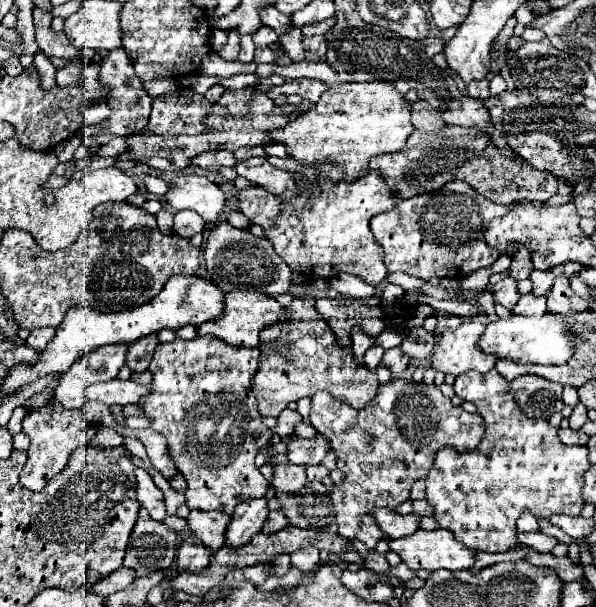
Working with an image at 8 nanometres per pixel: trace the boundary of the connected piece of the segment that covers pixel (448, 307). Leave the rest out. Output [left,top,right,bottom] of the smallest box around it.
[420,295,460,315]

